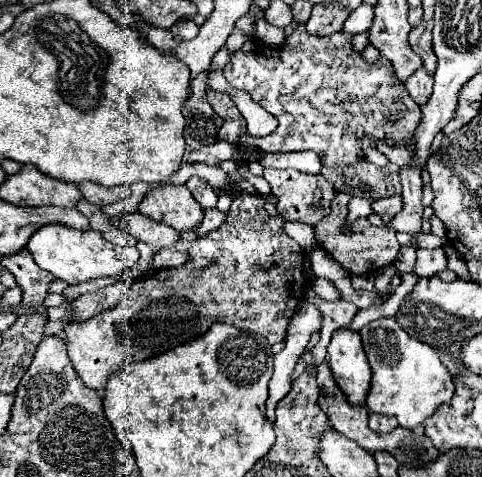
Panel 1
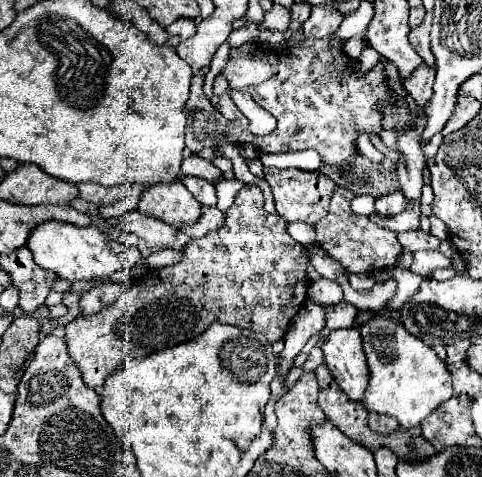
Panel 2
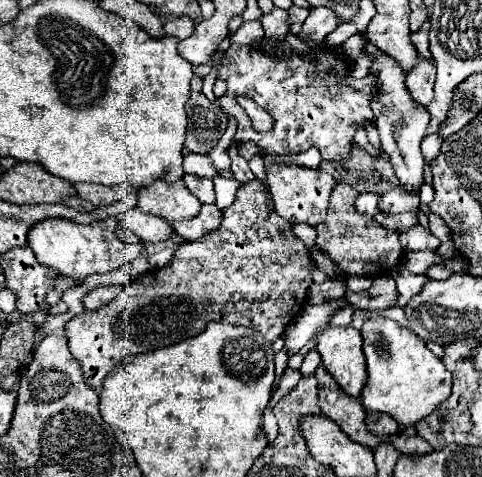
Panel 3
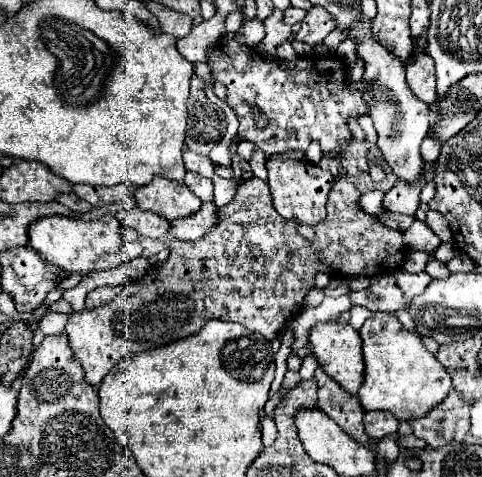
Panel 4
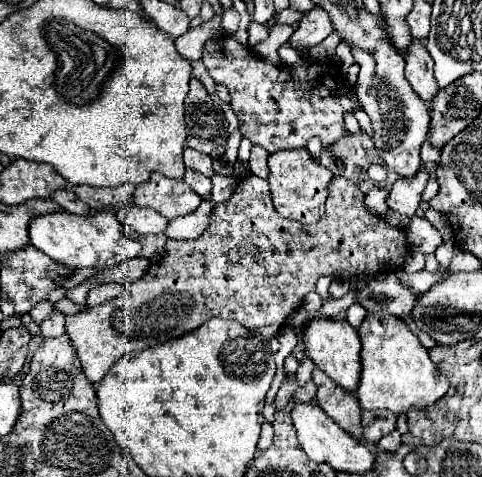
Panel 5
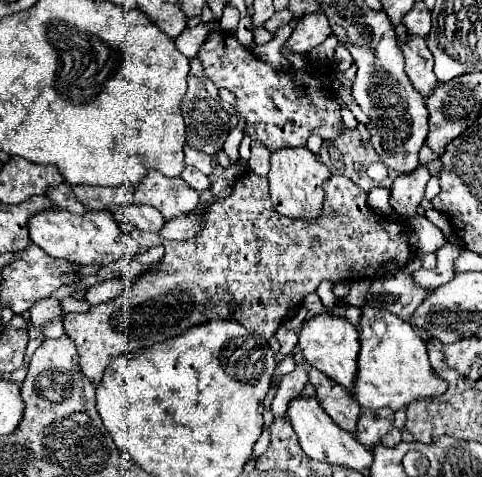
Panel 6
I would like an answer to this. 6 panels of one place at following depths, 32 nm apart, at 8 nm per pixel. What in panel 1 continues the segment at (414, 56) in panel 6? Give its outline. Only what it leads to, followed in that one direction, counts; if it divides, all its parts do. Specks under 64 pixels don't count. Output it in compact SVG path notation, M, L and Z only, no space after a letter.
M420 68L420 72L412 74L412 76L406 80L406 88L408 88L412 100L414 100L418 106L422 106L422 104L426 104L426 102L430 100L430 96L432 96L432 84L434 84L434 78L428 76L422 68Z

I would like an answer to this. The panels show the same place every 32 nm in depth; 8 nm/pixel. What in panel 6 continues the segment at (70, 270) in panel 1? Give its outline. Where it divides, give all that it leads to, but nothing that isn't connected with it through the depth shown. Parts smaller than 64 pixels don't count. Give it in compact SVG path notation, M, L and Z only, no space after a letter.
M52 208L32 216L32 220L28 220L28 228L32 244L42 248L52 258L62 258L78 266L108 266L124 256L136 256L140 252L138 242L120 230L120 224L110 210L72 214L62 208Z

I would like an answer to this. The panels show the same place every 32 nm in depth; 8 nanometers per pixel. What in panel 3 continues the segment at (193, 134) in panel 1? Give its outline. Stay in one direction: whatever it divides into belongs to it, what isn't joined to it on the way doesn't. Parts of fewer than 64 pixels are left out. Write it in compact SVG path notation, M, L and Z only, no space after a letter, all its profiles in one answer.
M194 76L190 86L190 100L186 102L188 114L188 130L186 130L186 148L190 152L206 154L210 152L222 134L226 132L228 118L220 108L216 108L202 94L202 78Z

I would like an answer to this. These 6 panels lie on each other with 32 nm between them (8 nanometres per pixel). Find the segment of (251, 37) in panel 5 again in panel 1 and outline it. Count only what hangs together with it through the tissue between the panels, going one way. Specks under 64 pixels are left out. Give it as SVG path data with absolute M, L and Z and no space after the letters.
M234 30L234 32L228 36L228 40L226 40L226 48L228 48L228 52L230 52L230 54L238 52L246 40L248 40L248 36L246 36L244 32Z

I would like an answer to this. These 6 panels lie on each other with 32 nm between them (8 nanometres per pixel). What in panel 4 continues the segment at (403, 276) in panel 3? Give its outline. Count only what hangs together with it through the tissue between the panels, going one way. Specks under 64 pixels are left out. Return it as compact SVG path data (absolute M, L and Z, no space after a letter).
M404 268L396 270L394 276L396 276L398 284L400 284L400 290L406 294L406 298L414 298L416 294L422 294L424 288L432 282L432 278L430 278L426 272L410 274L410 272L406 272Z

